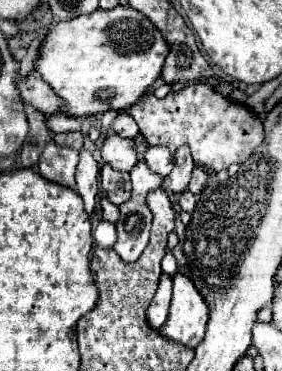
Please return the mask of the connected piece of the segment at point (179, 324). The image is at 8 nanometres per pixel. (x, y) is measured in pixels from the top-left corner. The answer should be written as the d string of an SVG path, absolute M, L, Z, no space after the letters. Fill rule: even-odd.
M178 272L174 276L174 296L170 304L170 314L160 332L164 332L170 340L178 340L194 348L204 338L206 322L208 306L202 294L196 290L190 276Z

